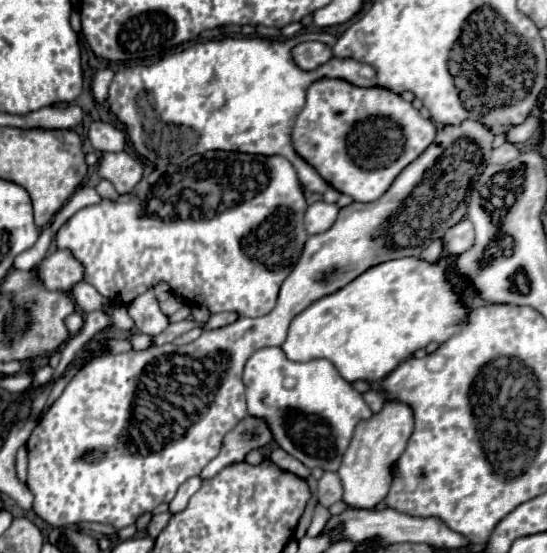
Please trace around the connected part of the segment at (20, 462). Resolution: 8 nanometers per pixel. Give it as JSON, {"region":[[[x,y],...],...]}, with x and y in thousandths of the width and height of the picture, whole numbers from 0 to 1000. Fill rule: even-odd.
{"region":[[[40,807],[31,816],[29,854],[38,872],[48,872],[51,852],[51,825],[48,807]]]}

